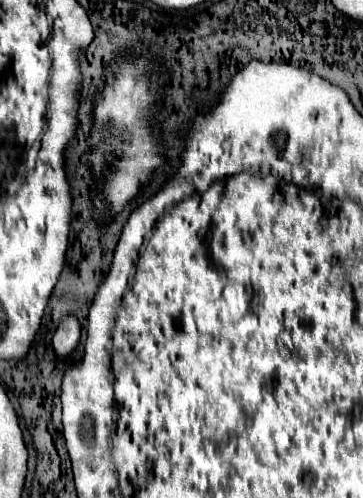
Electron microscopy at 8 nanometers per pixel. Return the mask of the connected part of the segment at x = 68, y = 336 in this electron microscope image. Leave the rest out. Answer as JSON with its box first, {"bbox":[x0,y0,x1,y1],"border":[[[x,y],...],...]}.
{"bbox":[52,315,80,359],"border":[[[68,315],[60,321],[60,325],[54,333],[54,339],[52,339],[56,357],[58,359],[70,357],[74,353],[74,349],[78,347],[78,341],[80,341],[80,325],[74,315]]]}

